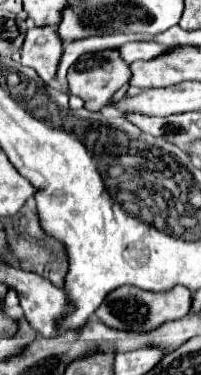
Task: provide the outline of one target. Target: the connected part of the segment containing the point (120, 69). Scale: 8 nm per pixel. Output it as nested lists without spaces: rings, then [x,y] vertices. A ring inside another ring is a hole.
[[[112,49],[82,55],[68,69],[70,93],[80,97],[88,111],[100,111],[102,105],[128,83],[130,75],[128,65]]]

